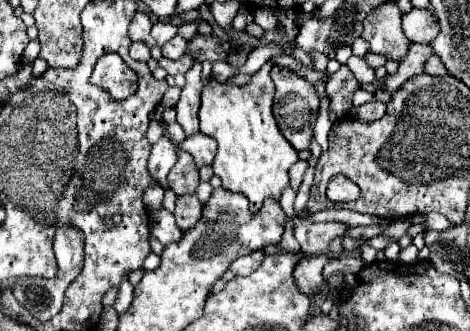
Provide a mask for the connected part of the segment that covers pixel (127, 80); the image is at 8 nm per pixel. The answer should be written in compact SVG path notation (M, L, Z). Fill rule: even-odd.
M108 53L98 59L94 73L90 77L90 83L100 87L102 91L110 93L118 101L128 99L138 89L136 73L116 53Z

